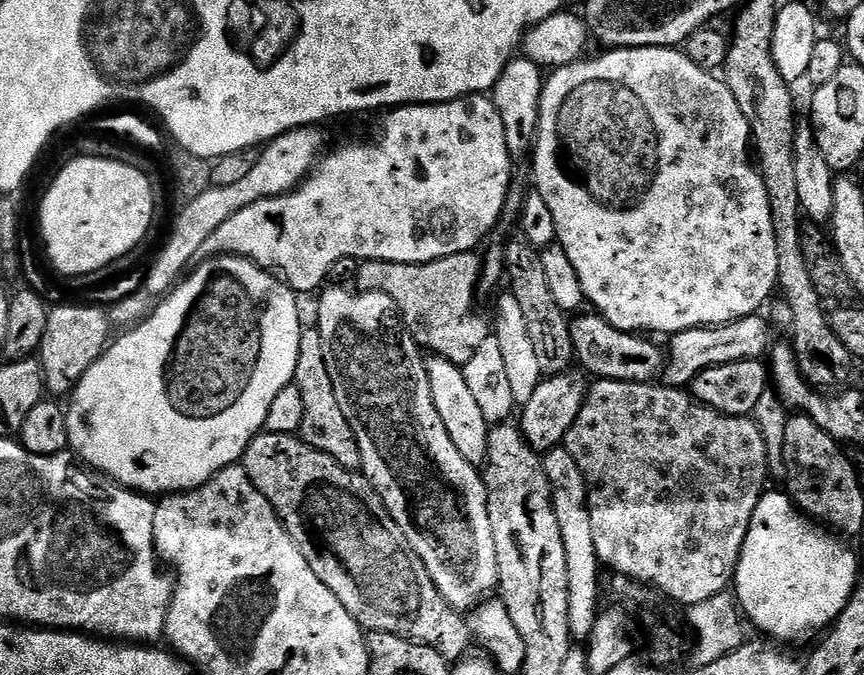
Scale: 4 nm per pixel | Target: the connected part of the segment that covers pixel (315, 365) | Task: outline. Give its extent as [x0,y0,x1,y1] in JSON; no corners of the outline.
[294,327,361,470]

